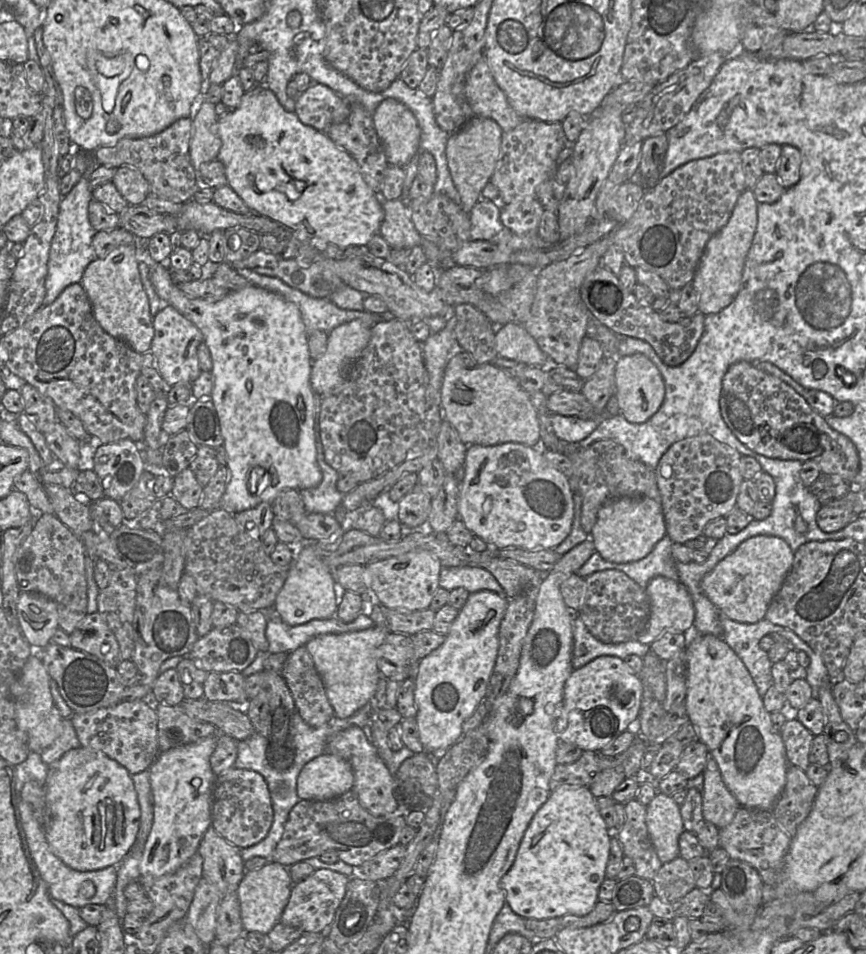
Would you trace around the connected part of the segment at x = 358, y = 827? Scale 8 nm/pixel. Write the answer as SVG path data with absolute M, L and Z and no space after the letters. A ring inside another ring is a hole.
M353 790L322 801L300 800L290 811L284 833L270 861L290 867L297 862L334 851L344 863L359 868L364 862L400 843L405 813L374 816L360 804Z

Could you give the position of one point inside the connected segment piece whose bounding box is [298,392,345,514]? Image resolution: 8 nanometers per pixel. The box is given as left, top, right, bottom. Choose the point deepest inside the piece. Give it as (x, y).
(325, 498)

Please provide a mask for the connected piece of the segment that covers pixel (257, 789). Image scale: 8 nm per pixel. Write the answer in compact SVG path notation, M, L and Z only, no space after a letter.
M230 768L216 777L213 789L212 826L236 847L248 848L261 842L269 833L274 818L268 784L252 770Z

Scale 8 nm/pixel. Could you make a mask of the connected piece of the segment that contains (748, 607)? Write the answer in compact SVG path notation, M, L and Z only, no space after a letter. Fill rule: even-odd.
M759 535L742 542L708 572L701 588L720 614L740 623L765 619L767 609L789 573L795 552L782 538Z

